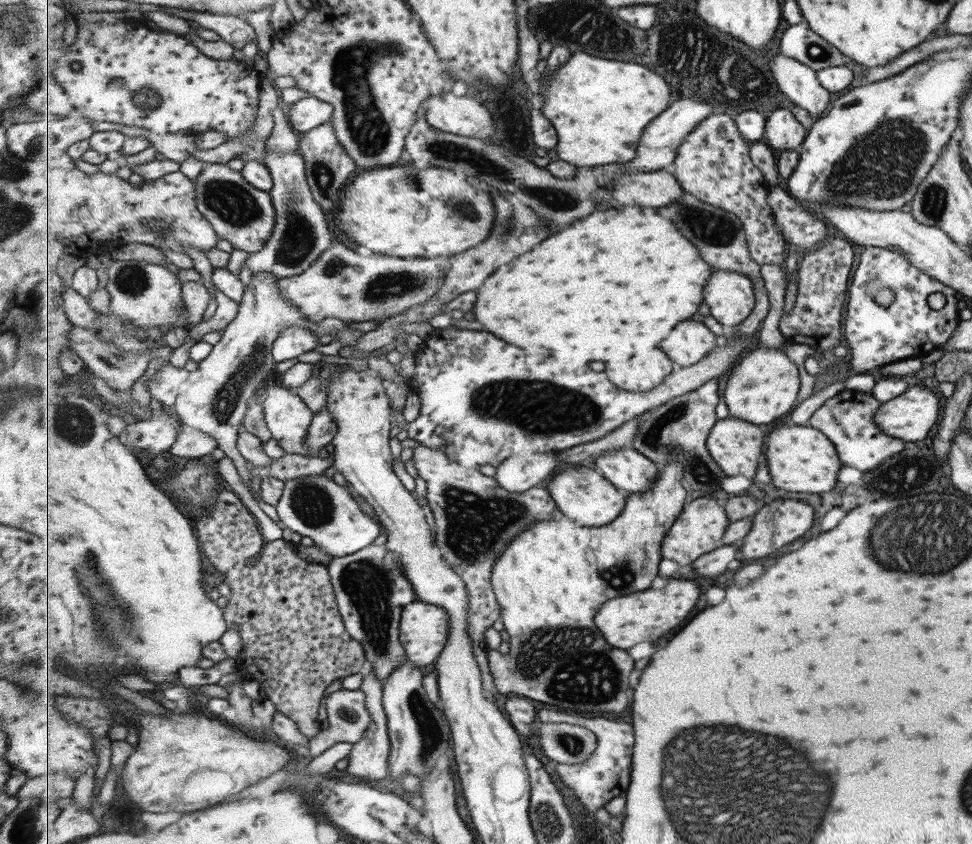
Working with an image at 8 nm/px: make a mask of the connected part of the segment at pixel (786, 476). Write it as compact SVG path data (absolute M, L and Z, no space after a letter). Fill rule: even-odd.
M811 426L777 428L769 436L769 450L767 450L775 486L789 492L805 492L805 494L819 494L831 490L837 482L835 474L841 468L835 448L826 435Z

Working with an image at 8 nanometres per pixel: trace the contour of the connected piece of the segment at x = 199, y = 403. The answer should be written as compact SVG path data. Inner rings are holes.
M271 272L253 274L244 290L243 301L239 303L238 318L225 328L211 354L199 363L199 369L191 373L183 383L175 404L176 414L183 424L217 437L220 448L233 460L249 491L253 473L247 467L249 461L239 451L239 426L244 424L251 397L263 386L265 378L271 375L276 366L273 361L273 342L281 336L281 331L291 325L309 327L319 336L331 334L335 336L335 340L351 346L355 346L361 335L367 333L349 327L347 322L339 318L328 318L323 322L307 320L297 306L291 305L284 298L276 280L279 278Z

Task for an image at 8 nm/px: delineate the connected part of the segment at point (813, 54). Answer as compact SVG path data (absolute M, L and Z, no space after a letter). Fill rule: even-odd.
M805 21L785 30L780 44L785 56L801 60L807 68L814 71L841 66L848 60L837 48L812 32Z

